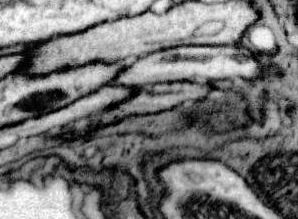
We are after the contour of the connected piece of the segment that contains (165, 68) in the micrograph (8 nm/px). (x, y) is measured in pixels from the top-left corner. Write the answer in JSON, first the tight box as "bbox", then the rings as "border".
{"bbox":[113,46,261,88],"border":[[[177,46],[153,52],[149,56],[143,56],[135,60],[133,64],[125,66],[113,84],[129,86],[129,88],[141,88],[151,86],[159,82],[177,82],[177,80],[191,80],[193,76],[201,76],[203,80],[221,80],[221,78],[245,78],[251,80],[255,76],[261,76],[259,62],[251,56],[247,48],[237,46]]]}

